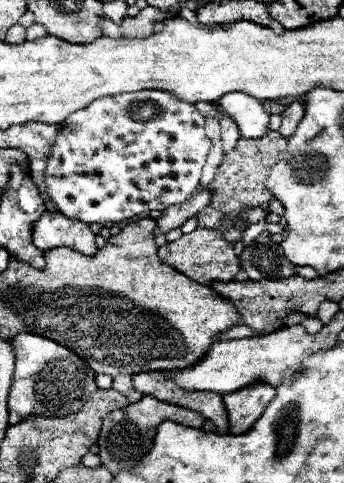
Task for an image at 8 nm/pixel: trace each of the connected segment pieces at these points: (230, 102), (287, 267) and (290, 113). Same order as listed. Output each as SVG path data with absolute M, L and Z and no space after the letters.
M231 92L225 94L217 104L223 108L225 116L235 120L243 138L261 138L269 132L269 116L265 114L261 100L243 92Z
M245 246L245 250L241 252L241 266L251 280L275 280L295 274L295 264L285 260L281 248L277 246Z
M297 98L297 100L291 102L291 104L285 108L285 112L281 114L281 116L283 116L283 124L281 124L281 128L279 128L279 134L285 136L285 138L293 136L293 132L295 132L299 120L303 118L303 114L305 114L305 110L303 110L303 100Z

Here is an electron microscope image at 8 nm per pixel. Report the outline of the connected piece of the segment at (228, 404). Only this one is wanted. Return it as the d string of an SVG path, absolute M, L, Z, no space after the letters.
M251 384L251 388L239 388L239 392L225 394L223 402L229 414L229 432L243 434L251 430L273 396L275 388L267 384Z

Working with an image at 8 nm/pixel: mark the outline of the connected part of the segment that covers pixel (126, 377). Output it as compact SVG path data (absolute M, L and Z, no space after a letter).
M117 374L113 378L113 388L119 390L121 394L125 394L129 398L129 402L137 402L143 398L143 394L133 388L133 376L131 374Z

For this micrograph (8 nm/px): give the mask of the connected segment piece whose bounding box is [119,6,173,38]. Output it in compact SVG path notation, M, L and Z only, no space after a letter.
M143 8L139 10L137 16L125 16L119 26L123 30L123 36L127 38L147 38L153 34L153 22L157 20L165 20L165 18L171 18L173 12L161 12L157 8Z

